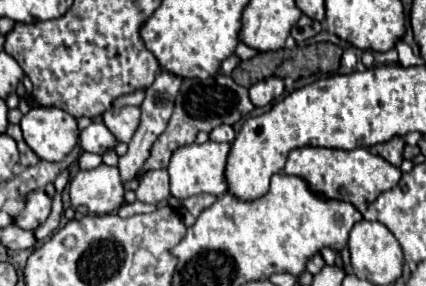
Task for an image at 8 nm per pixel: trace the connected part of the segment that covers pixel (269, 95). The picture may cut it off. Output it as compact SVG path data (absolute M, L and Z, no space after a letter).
M266 78L250 88L250 100L254 106L268 106L272 100L284 94L284 82L280 78Z

